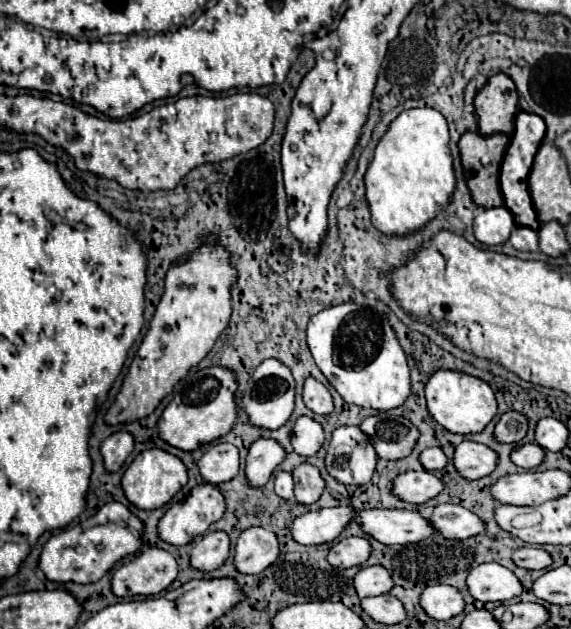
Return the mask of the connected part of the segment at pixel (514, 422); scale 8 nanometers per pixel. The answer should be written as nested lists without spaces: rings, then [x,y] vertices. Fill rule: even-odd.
[[[508,411],[502,415],[502,419],[496,423],[494,439],[498,443],[518,443],[528,429],[528,421],[524,415],[516,411]]]

